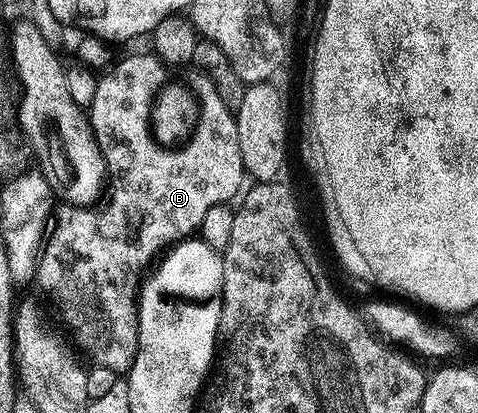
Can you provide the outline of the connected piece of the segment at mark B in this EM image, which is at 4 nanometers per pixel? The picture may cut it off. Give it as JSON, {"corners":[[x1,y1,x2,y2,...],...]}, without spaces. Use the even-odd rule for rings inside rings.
{"corners":[[147,51,147,53,134,53,131,57,124,58,118,66,116,65,109,71,103,72,97,78,95,98,92,99,92,103,88,108,88,120,90,122,90,132,94,135,94,142,98,145,99,152,102,153,105,172,109,176,111,173,112,176,119,177,122,181,114,181,111,185,109,182,108,191,110,187,110,198,107,201,99,200,97,203,88,205,67,205,62,203,53,210,52,224,49,226,44,238,44,244,40,250,36,282,38,281,39,287,58,304,58,309,62,312,62,321,70,328,71,334,69,333,69,336,72,338,72,341,72,336,74,336,75,342,73,341,73,344,76,346,77,352,87,362,90,360,90,363,93,363,95,366,110,368,117,375,122,375,132,367,134,356,138,350,136,290,139,288,140,278,143,276,144,270,151,264,150,259,154,255,156,257,165,247,187,240,191,235,197,234,200,223,204,221,204,214,209,208,233,202,233,197,236,196,235,198,237,198,240,190,243,188,242,177,244,178,244,170,240,159,240,139,238,138,238,122,235,114,226,106,224,99,220,99,220,94,216,92,216,87,207,73,203,73,197,67,182,67,177,71,172,71,171,66,150,51],[130,73,138,73,138,78,135,81,130,81]]}

